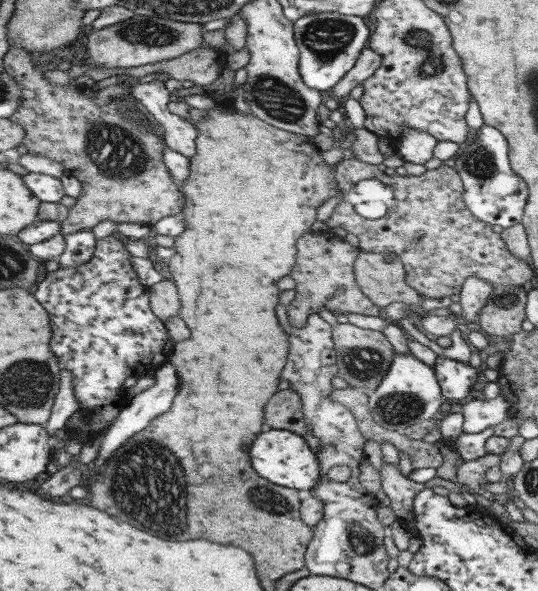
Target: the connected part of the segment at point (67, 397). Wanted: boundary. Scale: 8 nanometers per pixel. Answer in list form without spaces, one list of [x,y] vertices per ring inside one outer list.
[[[62,368],[61,391],[57,393],[52,411],[52,419],[47,424],[49,435],[57,438],[57,431],[65,427],[65,422],[80,410],[80,403],[75,395],[74,376],[67,368]]]

